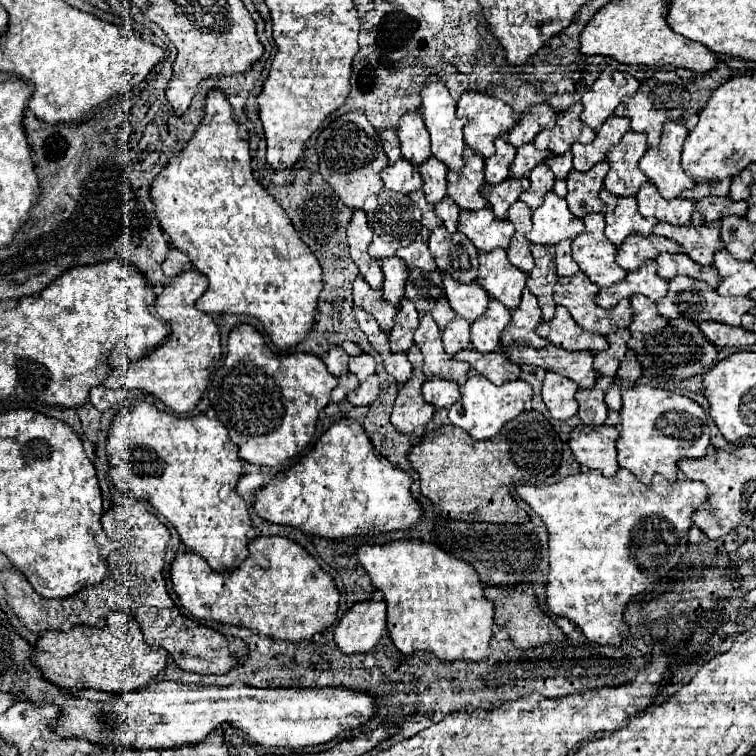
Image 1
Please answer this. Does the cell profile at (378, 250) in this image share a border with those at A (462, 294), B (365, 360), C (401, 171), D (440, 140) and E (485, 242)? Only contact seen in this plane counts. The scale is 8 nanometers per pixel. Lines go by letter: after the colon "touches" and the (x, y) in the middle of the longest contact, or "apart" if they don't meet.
A: apart
B: apart
C: touches (395, 191)
D: apart
E: apart

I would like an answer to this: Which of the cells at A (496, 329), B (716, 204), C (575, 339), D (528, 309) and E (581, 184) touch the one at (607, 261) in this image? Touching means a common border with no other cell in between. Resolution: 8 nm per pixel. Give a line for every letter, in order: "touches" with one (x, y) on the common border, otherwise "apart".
A: apart
B: apart
C: apart
D: apart
E: touches (591, 212)

